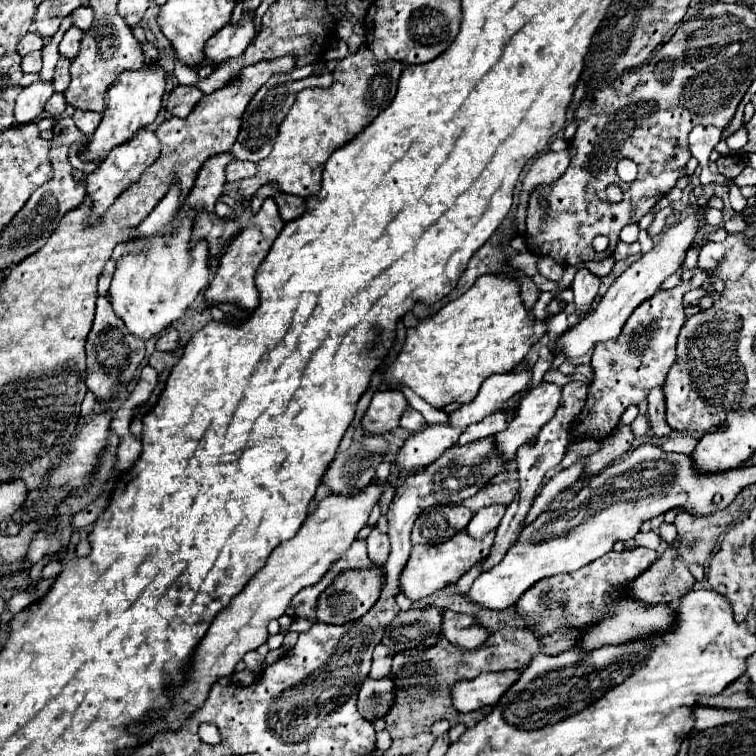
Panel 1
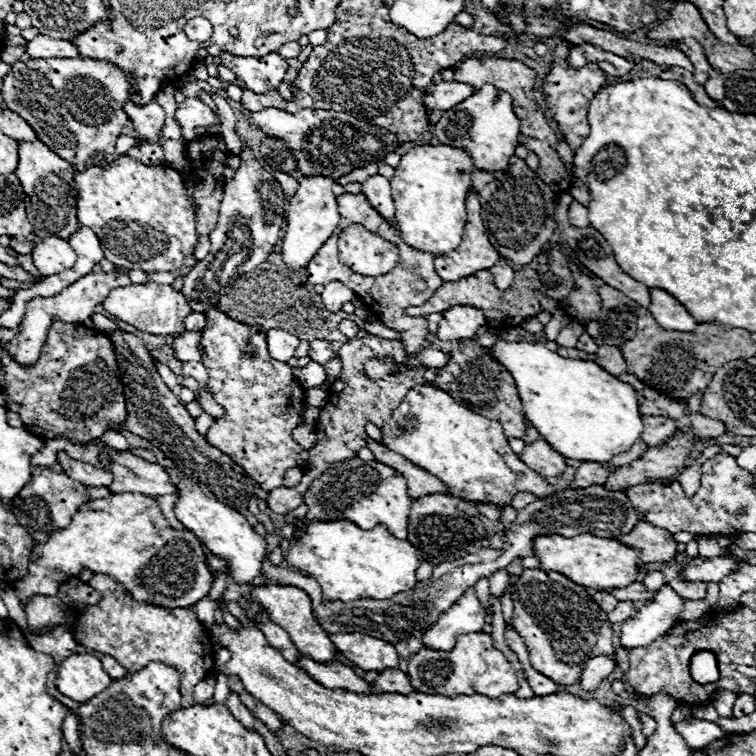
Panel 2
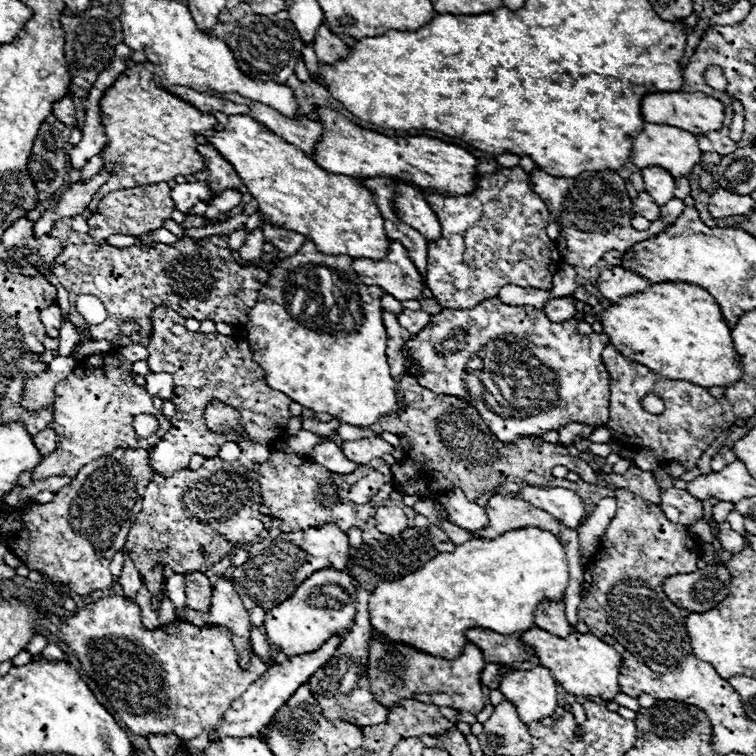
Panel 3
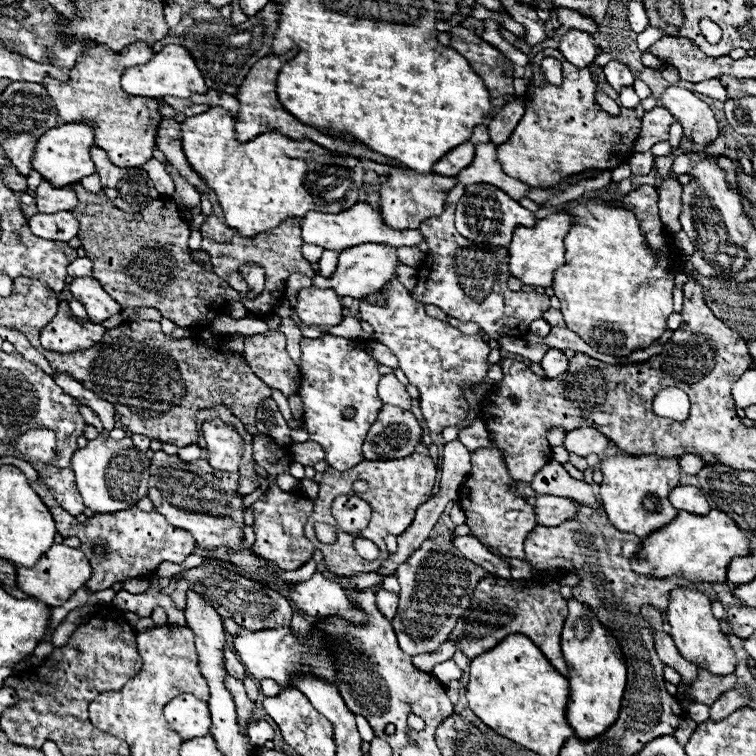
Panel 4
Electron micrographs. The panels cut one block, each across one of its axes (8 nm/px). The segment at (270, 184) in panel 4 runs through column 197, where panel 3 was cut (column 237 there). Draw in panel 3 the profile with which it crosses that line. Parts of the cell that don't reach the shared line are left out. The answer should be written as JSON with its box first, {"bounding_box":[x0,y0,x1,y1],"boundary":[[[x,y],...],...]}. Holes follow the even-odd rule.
{"bounding_box":[208,114,390,260],"boundary":[[[250,114],[228,118],[224,132],[208,138],[214,148],[236,168],[244,186],[258,200],[260,212],[276,226],[308,236],[320,252],[348,254],[352,258],[382,260],[390,240],[372,193],[352,176],[328,174],[296,146],[260,126]]]}

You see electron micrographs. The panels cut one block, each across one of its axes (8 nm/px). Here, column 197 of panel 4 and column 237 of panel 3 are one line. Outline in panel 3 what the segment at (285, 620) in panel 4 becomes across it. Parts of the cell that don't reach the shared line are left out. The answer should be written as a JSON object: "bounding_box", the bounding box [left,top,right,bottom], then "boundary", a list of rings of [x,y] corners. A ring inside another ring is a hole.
{"bounding_box":[232,524,348,610],"boundary":[[[324,524],[320,528],[306,528],[300,532],[282,532],[276,538],[264,538],[262,542],[252,544],[248,548],[248,562],[234,568],[232,582],[246,610],[254,606],[270,610],[288,600],[296,586],[300,586],[316,570],[326,566],[344,570],[348,562],[348,548],[348,536],[336,524]]]}

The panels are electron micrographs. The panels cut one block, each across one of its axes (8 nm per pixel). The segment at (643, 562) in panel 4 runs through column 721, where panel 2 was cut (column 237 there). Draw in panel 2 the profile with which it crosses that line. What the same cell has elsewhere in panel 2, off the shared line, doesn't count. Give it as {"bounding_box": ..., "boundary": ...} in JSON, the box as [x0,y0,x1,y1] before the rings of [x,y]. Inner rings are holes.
{"bounding_box":[170,470,266,584],"boundary":[[[170,470],[172,482],[178,486],[178,502],[176,502],[176,518],[190,530],[194,530],[194,534],[198,534],[198,538],[202,538],[202,542],[208,546],[208,550],[216,556],[222,556],[222,560],[226,562],[226,566],[230,568],[230,578],[236,584],[248,584],[252,582],[260,570],[262,570],[262,562],[266,558],[266,542],[264,538],[250,526],[250,522],[236,512],[230,506],[224,506],[222,502],[204,496],[204,492],[198,488],[196,482],[192,482],[190,478],[186,478],[180,470]]]}

